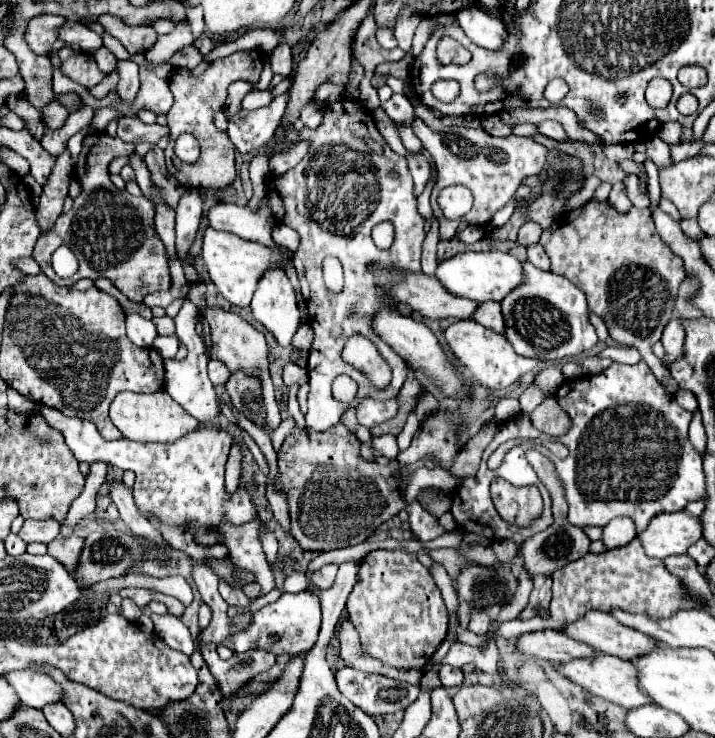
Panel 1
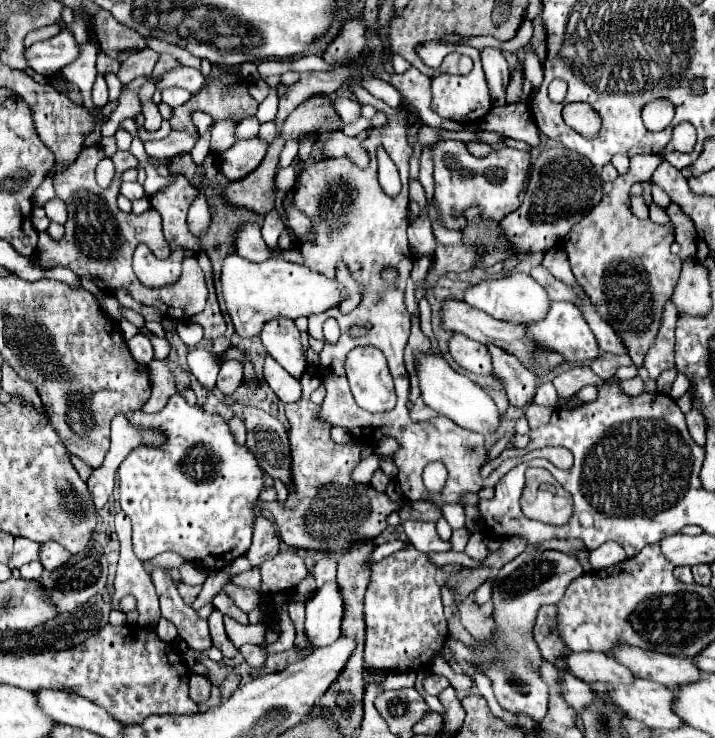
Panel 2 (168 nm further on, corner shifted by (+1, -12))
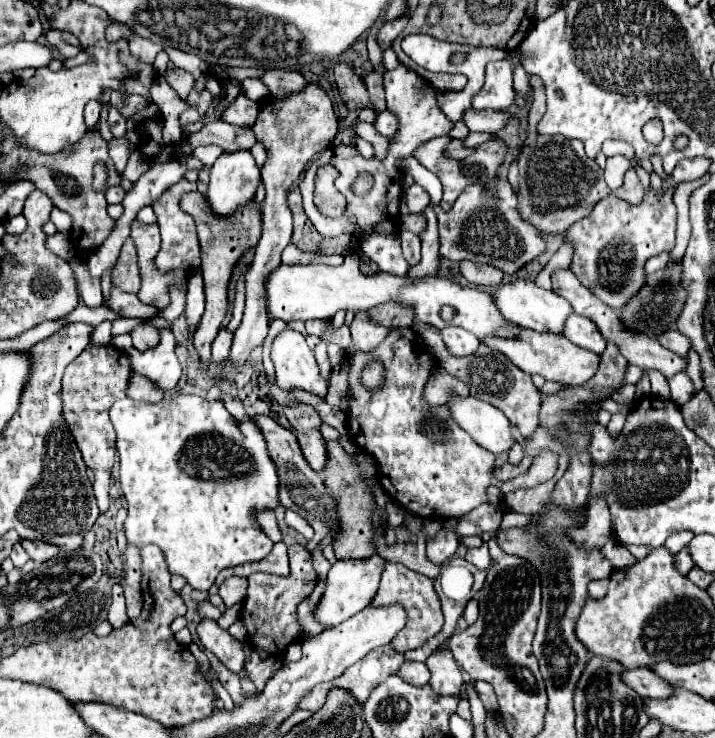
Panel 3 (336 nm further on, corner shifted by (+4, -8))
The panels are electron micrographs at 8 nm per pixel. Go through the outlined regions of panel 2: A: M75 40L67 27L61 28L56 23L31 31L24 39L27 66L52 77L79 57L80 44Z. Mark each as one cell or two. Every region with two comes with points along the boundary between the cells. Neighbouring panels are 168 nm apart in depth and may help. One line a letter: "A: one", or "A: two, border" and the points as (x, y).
A: two, border (62, 28), (49, 39), (36, 41), (26, 48)

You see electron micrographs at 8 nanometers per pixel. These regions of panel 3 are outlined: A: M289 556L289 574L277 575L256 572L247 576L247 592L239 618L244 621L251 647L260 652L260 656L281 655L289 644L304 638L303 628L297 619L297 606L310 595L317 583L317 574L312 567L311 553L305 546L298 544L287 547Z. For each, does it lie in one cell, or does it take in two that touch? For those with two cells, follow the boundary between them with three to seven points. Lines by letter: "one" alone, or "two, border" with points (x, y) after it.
A: one

